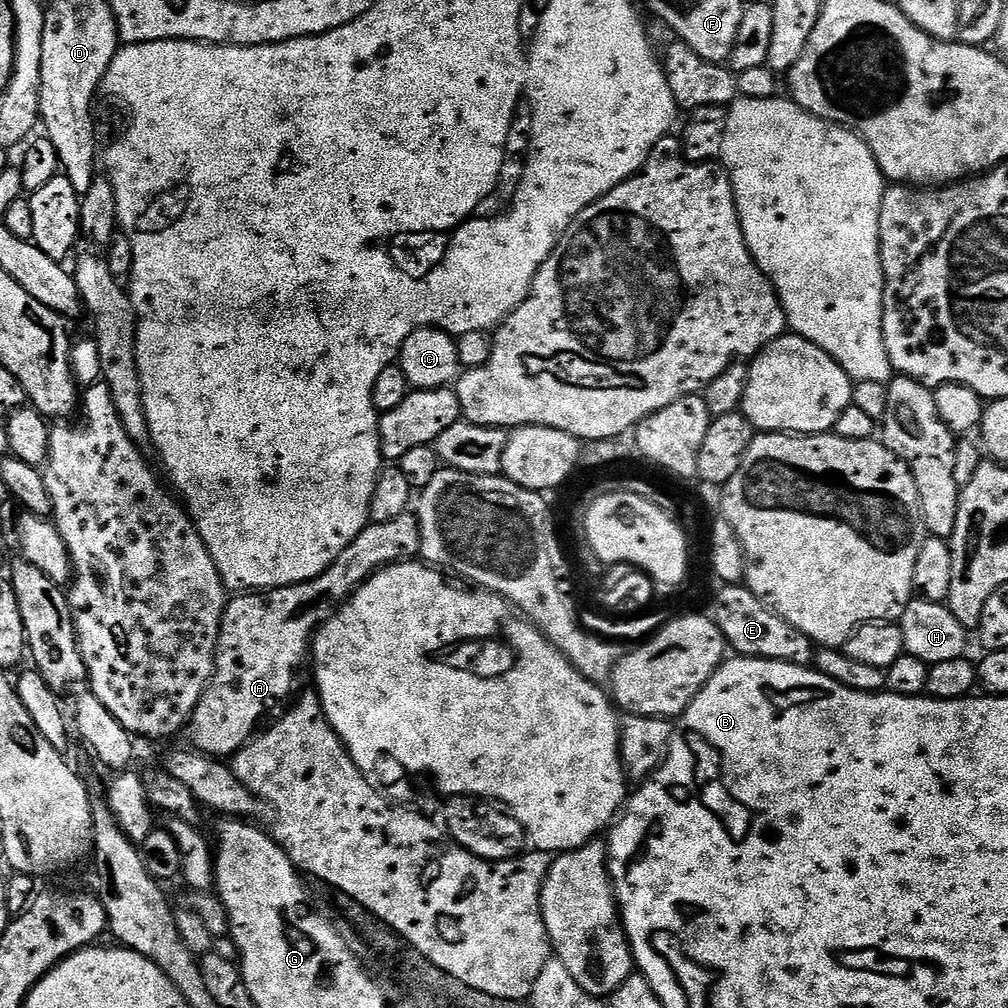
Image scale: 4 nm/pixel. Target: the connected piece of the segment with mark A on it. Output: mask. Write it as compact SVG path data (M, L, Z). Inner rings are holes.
M406 511L394 518L394 522L368 523L362 534L358 534L358 538L354 538L354 542L350 542L350 546L346 546L346 550L342 550L342 554L338 554L336 561L322 574L318 574L318 578L310 578L306 582L291 584L285 588L240 594L232 598L236 600L229 599L220 623L220 641L216 643L216 671L213 672L212 681L193 710L192 719L186 728L186 732L192 735L191 747L205 756L231 758L257 735L261 726L279 720L288 711L289 701L297 695L295 692L300 688L300 679L304 676L304 668L306 672L312 638L317 628L380 568L417 559L420 556L421 542L420 521L411 511Z

